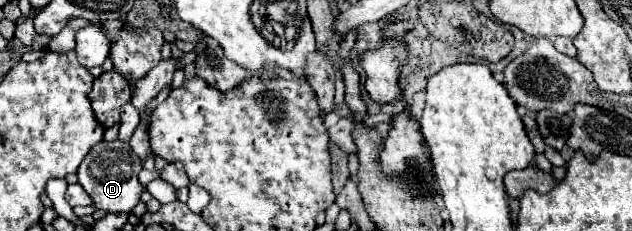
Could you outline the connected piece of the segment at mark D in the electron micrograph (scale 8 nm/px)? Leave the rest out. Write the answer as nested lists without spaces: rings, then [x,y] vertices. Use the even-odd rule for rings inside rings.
[[[115,140],[115,142],[101,142],[91,152],[85,156],[81,162],[77,176],[79,184],[83,190],[91,196],[95,210],[105,210],[105,212],[131,212],[135,204],[139,202],[139,196],[143,192],[137,174],[141,172],[139,158],[135,152],[131,152],[131,146],[127,142]]]

